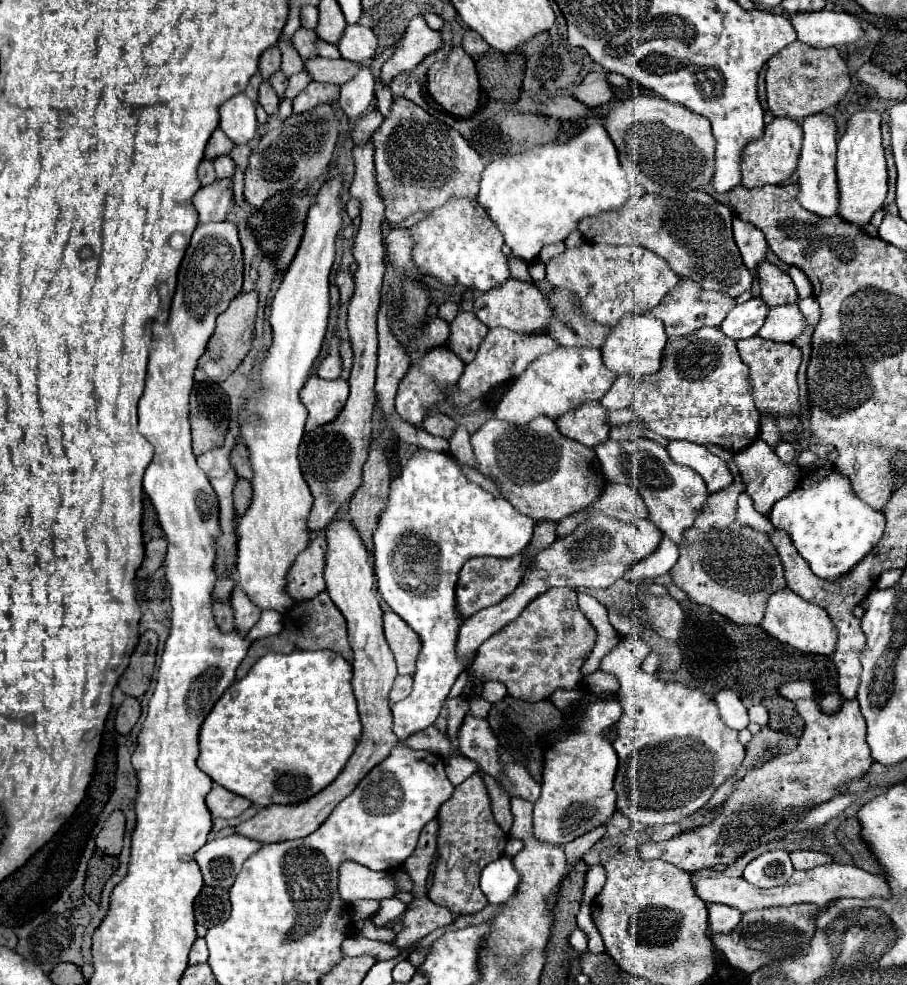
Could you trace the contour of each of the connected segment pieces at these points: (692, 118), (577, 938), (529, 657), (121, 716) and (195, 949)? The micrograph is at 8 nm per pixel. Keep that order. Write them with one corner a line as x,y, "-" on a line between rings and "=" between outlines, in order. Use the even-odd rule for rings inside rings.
648,95
628,101
618,101
604,119
604,125
618,147
622,167
628,175
630,183
629,198
631,196
646,195
646,193
660,193
666,197
682,197
686,189
700,189
704,187
714,175
714,137
710,131
710,121
702,115
688,111
678,103
670,103
666,99
=
576,927
574,933
570,935
570,945
572,945
578,953
584,953
584,951
588,949
588,935
586,935
580,927
=
554,587
536,597
518,619
482,643
470,673
476,679
502,681
508,687
510,697
540,701
548,699
556,689
580,687
580,667
594,643
596,631
582,611
578,611
576,591
568,587
=
126,697
126,701
118,707
118,713
116,713
116,731
120,735
130,733
132,727
136,725
136,721
140,719
140,715
142,715
140,701
132,699
132,697
=
202,937
196,939
196,943
192,945
192,951
190,951
190,965
196,965
196,963
206,963
208,959
208,947
206,947
206,941

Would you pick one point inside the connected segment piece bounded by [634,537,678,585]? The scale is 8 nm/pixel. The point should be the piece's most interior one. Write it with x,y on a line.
662,560

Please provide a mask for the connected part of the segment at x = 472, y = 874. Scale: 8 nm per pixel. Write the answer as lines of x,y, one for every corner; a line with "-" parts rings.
474,773
470,779
460,783
448,803
438,813
440,831
438,831
438,853
440,859
434,865
434,883
428,891
428,897
454,915
468,915
482,911
488,901
480,891
480,873
482,869
504,855
508,835
496,825
490,797
480,773

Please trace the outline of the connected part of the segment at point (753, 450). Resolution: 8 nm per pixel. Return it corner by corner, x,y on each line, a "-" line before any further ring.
758,439
752,445
748,445
748,449
740,451
734,455
734,463
738,465
738,471
742,473
742,479
746,483
746,493
754,499
754,509
762,515
768,515
772,505
786,497
788,493
792,493
792,489
796,489
796,485
800,483
800,467
794,463
780,463
776,453
772,451
772,447

